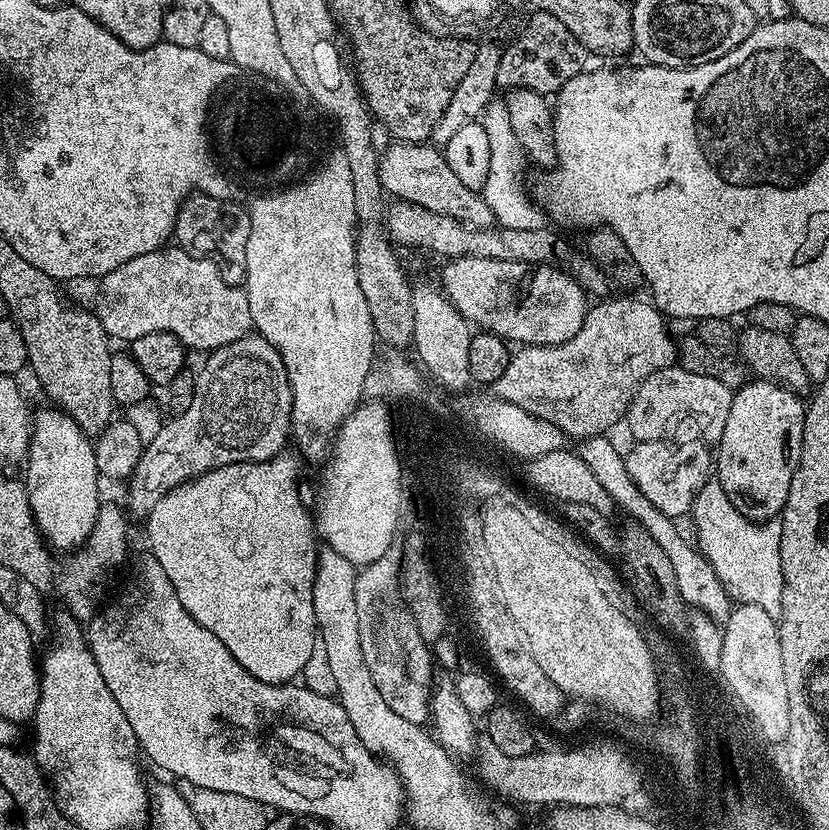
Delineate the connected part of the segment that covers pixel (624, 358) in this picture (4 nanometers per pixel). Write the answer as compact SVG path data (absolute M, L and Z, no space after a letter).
M624 294L621 300L608 300L609 298L601 299L599 302L593 303L589 307L587 314L584 316L584 325L582 330L578 330L578 334L574 334L574 338L570 338L565 344L530 344L521 347L519 350L512 352L512 360L506 366L506 370L494 381L495 395L503 400L509 400L514 406L521 407L522 410L528 411L531 415L537 416L539 419L544 419L546 422L553 423L554 426L564 432L565 437L585 438L587 436L602 436L611 433L611 428L616 423L625 419L628 411L628 406L632 398L632 393L636 391L639 383L644 377L649 376L652 372L659 372L661 368L671 368L678 360L678 344L668 333L666 317L655 304L644 300L631 300L631 295Z

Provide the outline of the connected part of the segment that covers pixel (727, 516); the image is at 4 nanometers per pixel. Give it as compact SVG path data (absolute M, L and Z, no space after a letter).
M710 478L695 496L690 514L698 536L697 547L713 566L730 598L739 603L762 606L768 613L777 615L784 585L779 521L746 518L715 478Z

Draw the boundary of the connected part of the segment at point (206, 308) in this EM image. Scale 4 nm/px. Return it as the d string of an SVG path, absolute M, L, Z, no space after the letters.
M165 246L156 252L130 258L122 266L110 270L110 274L99 277L100 289L96 292L95 316L113 341L131 342L146 334L169 332L178 338L185 349L209 354L224 344L249 335L253 331L250 302L243 287L228 284L218 274L214 262L192 256L179 246Z

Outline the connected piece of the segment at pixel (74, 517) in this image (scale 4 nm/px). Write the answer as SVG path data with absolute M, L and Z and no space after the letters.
M53 411L35 413L32 421L32 442L28 445L24 464L24 485L41 535L57 551L73 551L87 543L90 530L93 529L101 510L102 477L94 462L93 441L90 436L67 413Z

